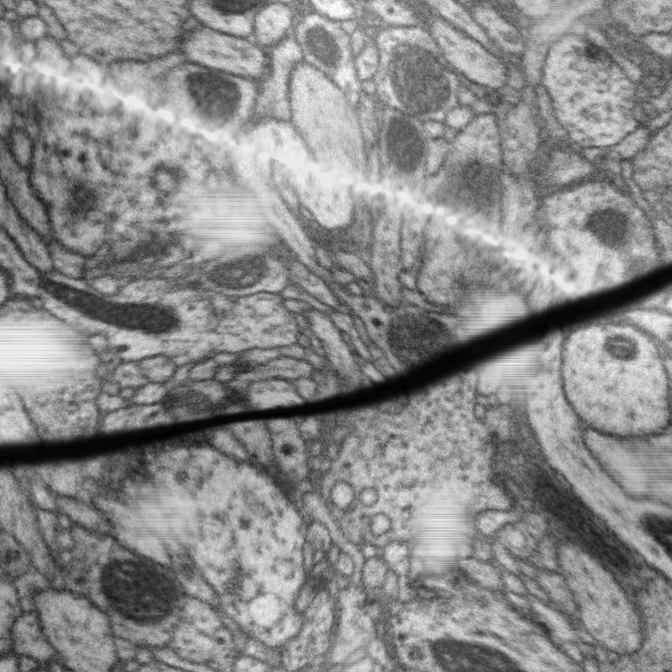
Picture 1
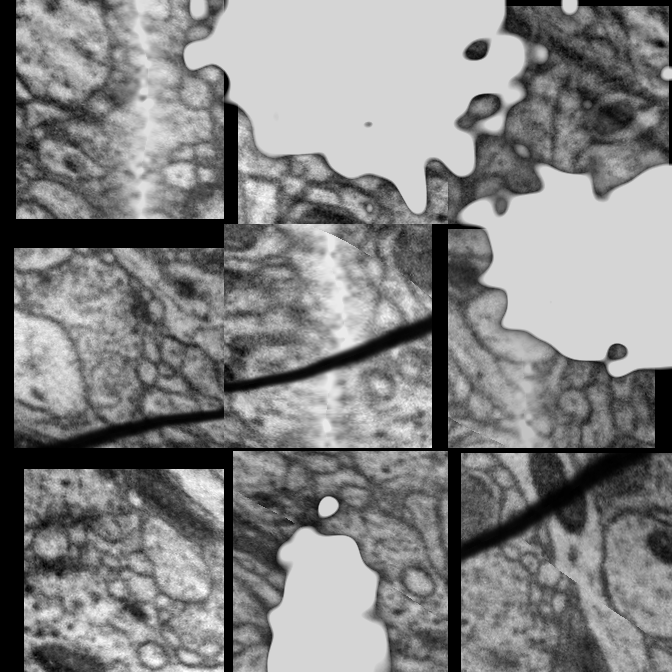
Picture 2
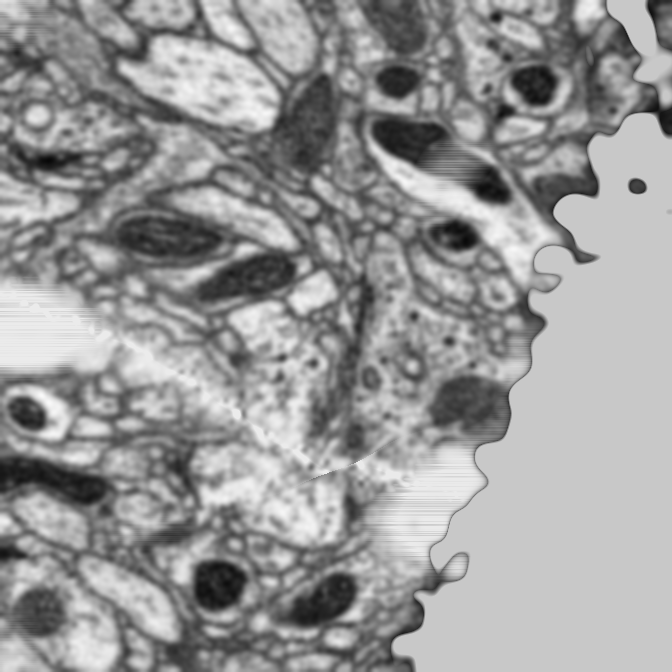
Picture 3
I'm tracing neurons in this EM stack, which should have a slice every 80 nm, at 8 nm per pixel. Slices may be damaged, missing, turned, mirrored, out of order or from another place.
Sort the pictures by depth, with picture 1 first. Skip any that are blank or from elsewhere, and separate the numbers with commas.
1, 2, 3

